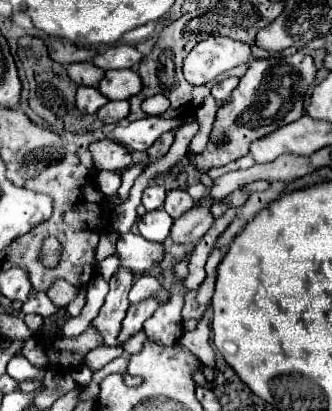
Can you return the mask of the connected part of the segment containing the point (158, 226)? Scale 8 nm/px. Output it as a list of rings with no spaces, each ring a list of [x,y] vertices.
[[[160,208],[156,212],[146,212],[140,220],[138,220],[138,230],[146,240],[152,242],[164,242],[166,236],[170,234],[170,226],[172,226],[172,218]]]

